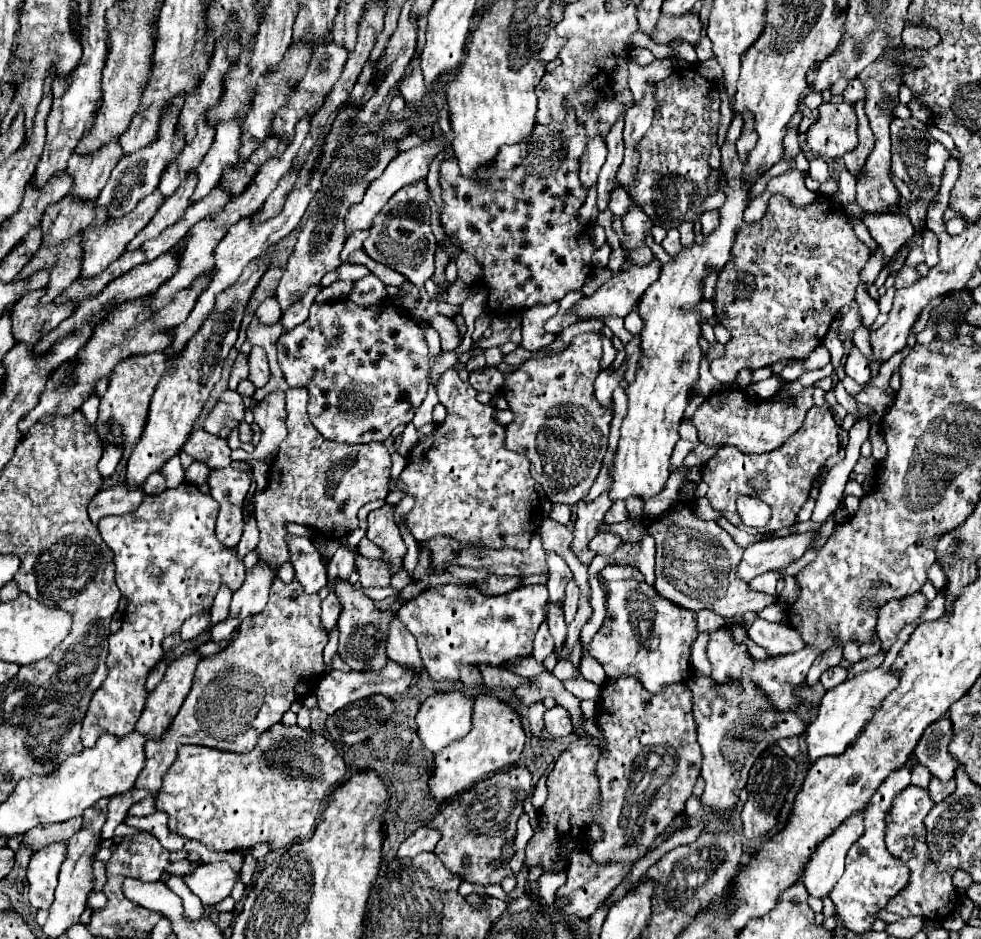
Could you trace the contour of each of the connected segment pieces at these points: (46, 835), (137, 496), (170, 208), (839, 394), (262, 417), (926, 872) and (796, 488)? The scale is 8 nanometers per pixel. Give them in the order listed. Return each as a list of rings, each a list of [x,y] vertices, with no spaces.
[[[70,818],[70,822],[62,822],[62,824],[36,826],[34,830],[28,830],[22,840],[32,850],[40,850],[54,842],[68,842],[68,838],[74,836],[80,828],[82,828],[82,818]]]
[[[116,484],[112,488],[100,490],[88,504],[88,516],[94,524],[98,524],[104,516],[122,516],[134,512],[144,498],[144,490],[132,490],[128,484]]]
[[[194,170],[194,174],[190,174],[190,178],[186,178],[186,182],[182,182],[182,186],[178,186],[178,190],[162,204],[162,208],[156,212],[156,216],[150,220],[150,224],[144,230],[140,230],[140,234],[128,244],[128,250],[140,248],[146,240],[156,238],[166,226],[172,226],[188,208],[190,194],[194,192],[196,182],[198,182],[198,172]]]
[[[838,384],[838,386],[834,388],[834,394],[836,394],[838,404],[842,404],[842,406],[844,406],[848,412],[856,412],[858,402],[854,400],[854,396],[850,396],[850,394],[844,390],[844,386],[842,386],[842,384]]]
[[[274,390],[270,392],[260,404],[254,408],[254,420],[262,430],[262,440],[260,444],[252,450],[234,450],[232,460],[260,460],[264,462],[270,454],[274,454],[282,440],[286,438],[286,410],[284,410],[284,392]]]
[[[908,786],[894,798],[894,806],[890,808],[890,814],[886,816],[886,846],[890,854],[894,854],[898,860],[906,862],[912,870],[910,882],[902,894],[892,898],[886,906],[886,910],[896,912],[904,918],[908,916],[922,916],[926,920],[942,920],[946,918],[958,904],[958,892],[952,886],[952,874],[954,870],[940,872],[936,864],[930,860],[930,850],[926,846],[926,828],[924,828],[924,818],[932,810],[934,802],[928,796],[928,790],[918,788],[918,786]]]
[[[812,406],[806,414],[806,422],[802,424],[802,430],[798,430],[794,438],[788,438],[786,446],[780,446],[770,454],[742,454],[740,450],[734,450],[734,446],[718,448],[718,452],[702,468],[702,480],[708,484],[706,498],[734,526],[744,528],[750,534],[760,534],[760,530],[746,528],[740,522],[740,516],[736,510],[736,498],[742,494],[754,496],[770,506],[772,516],[764,532],[776,532],[776,530],[788,528],[796,520],[802,504],[808,500],[814,476],[824,466],[824,462],[830,456],[834,456],[838,450],[840,450],[838,426],[834,422],[830,408]]]

